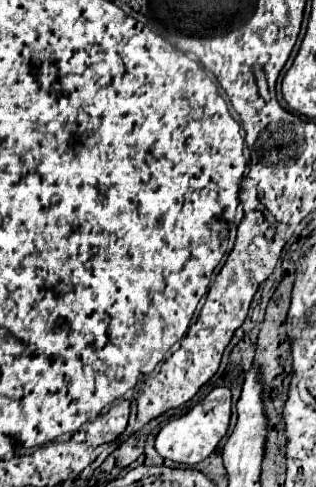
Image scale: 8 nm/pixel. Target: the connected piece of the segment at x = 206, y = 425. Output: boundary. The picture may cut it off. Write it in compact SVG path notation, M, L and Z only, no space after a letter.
M216 387L208 393L204 401L200 401L194 409L190 409L186 415L168 421L158 437L156 437L156 451L170 461L182 463L182 465L196 465L204 461L220 443L220 439L226 435L230 425L230 389L228 387Z

